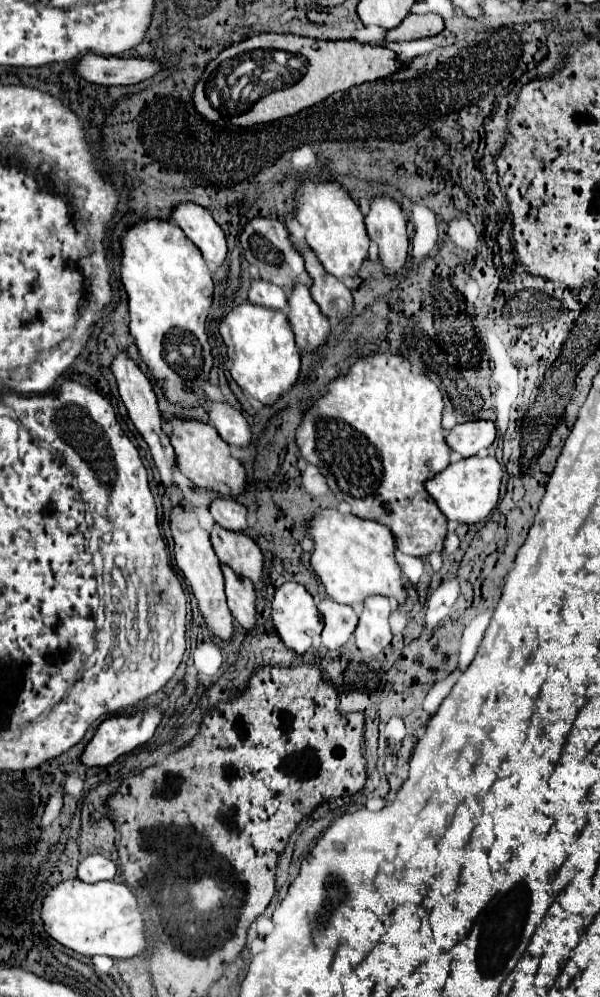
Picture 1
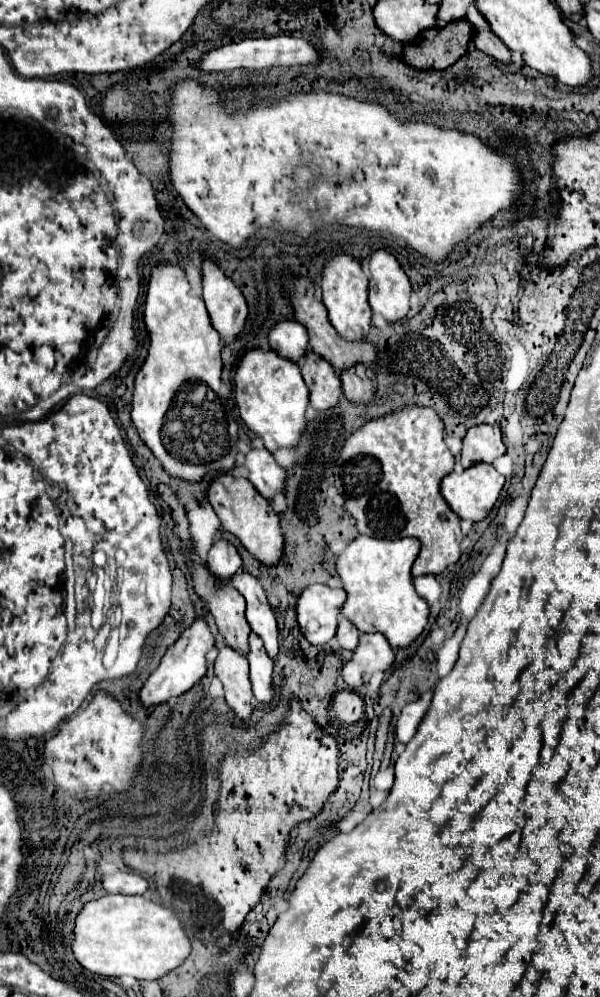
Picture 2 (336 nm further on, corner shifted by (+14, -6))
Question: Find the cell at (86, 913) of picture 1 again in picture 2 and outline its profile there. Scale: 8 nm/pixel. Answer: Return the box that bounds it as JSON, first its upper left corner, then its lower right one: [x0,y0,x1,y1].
[73,871,191,981]

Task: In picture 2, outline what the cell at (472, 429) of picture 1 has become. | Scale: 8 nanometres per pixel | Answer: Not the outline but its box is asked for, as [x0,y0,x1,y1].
[461,425,505,469]

